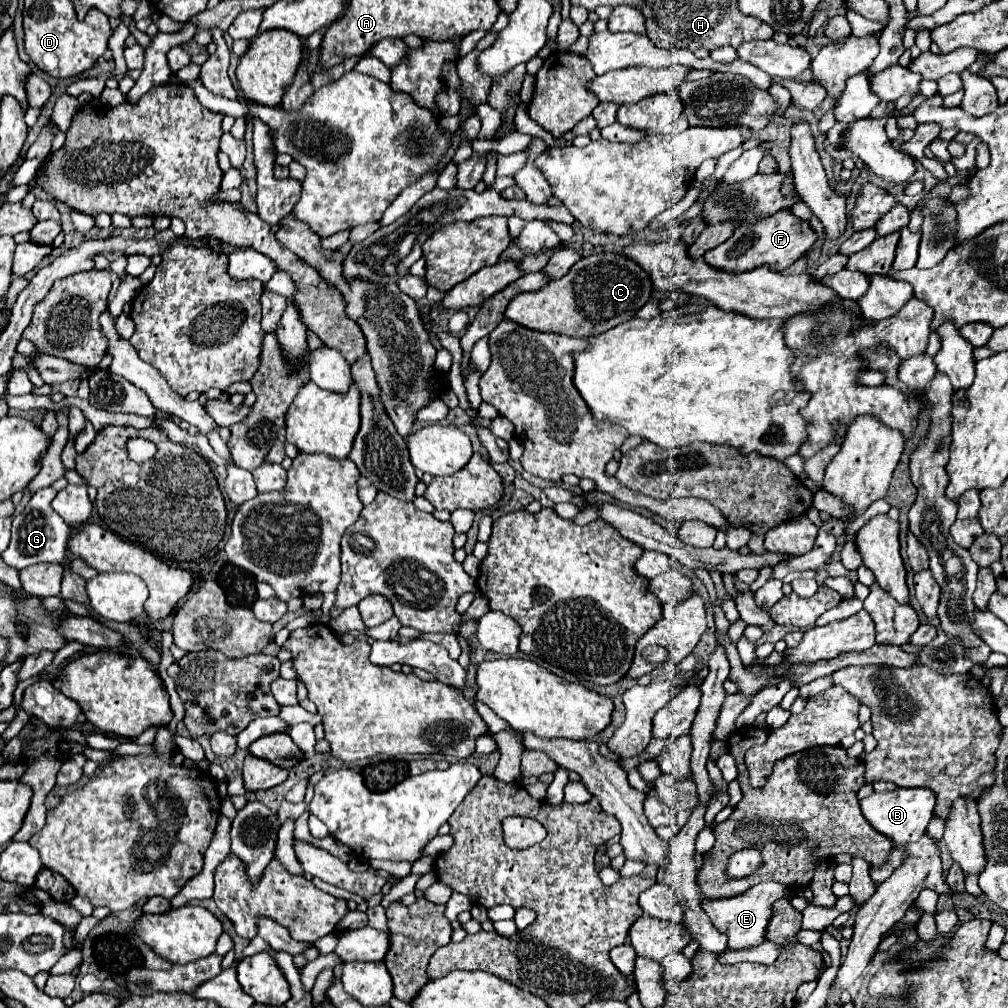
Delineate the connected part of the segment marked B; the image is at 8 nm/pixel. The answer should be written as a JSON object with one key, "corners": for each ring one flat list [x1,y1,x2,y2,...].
{"corners":[[898,788,896,792,882,792,882,794,870,794,868,798,860,800,860,808,864,818,884,836,892,838,898,846,906,842,918,840,934,814,934,802,936,796,930,788]]}

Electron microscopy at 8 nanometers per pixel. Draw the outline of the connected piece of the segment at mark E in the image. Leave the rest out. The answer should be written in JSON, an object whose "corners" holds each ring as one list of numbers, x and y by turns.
{"corners":[[762,882,754,888,746,890,742,896,728,898,728,900,702,900,702,908,722,934,728,936,728,948,730,950,742,950,742,948,754,948,766,942,766,930,772,916,772,906,780,898,792,898,794,892,780,884,780,882]]}

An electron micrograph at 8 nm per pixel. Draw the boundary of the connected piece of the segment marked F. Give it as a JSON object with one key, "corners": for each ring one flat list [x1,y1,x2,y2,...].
{"corners":[[778,210,774,216,766,216,752,224,742,224,734,230,734,234,720,246,712,248,704,254,704,260,720,270,728,272,746,272,750,268,758,268,762,264,770,264,774,272,782,272,786,266,796,262,810,246,816,242,818,234,812,226,800,218,796,218,790,210]]}

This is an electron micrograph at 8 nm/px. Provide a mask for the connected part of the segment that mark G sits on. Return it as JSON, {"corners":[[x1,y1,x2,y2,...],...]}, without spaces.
{"corners":[[40,488,38,492,34,492,32,500,28,502,28,506,14,516,12,520,12,540,10,546,2,552,2,558,6,560,6,564,22,570,28,568,32,564,64,564,66,562,66,540,68,540,68,524,52,510,50,502,56,496,54,488]]}

